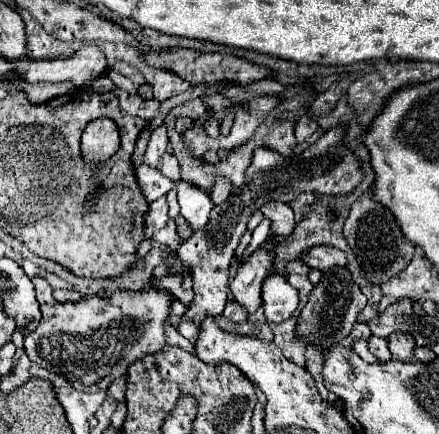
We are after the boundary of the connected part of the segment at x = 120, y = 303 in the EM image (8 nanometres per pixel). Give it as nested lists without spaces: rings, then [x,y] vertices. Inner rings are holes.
[[[35,276],[31,278],[37,294],[37,302],[41,304],[43,318],[35,332],[25,336],[25,354],[31,362],[39,364],[41,368],[47,368],[53,374],[61,374],[67,378],[69,384],[73,384],[75,390],[81,392],[99,392],[107,390],[113,380],[125,374],[125,368],[131,366],[137,358],[143,358],[147,354],[155,354],[165,346],[163,336],[163,322],[169,316],[169,306],[173,302],[173,296],[165,290],[143,290],[143,292],[123,292],[117,290],[109,298],[99,296],[85,296],[79,302],[55,302],[51,296],[51,286],[45,278]]]

